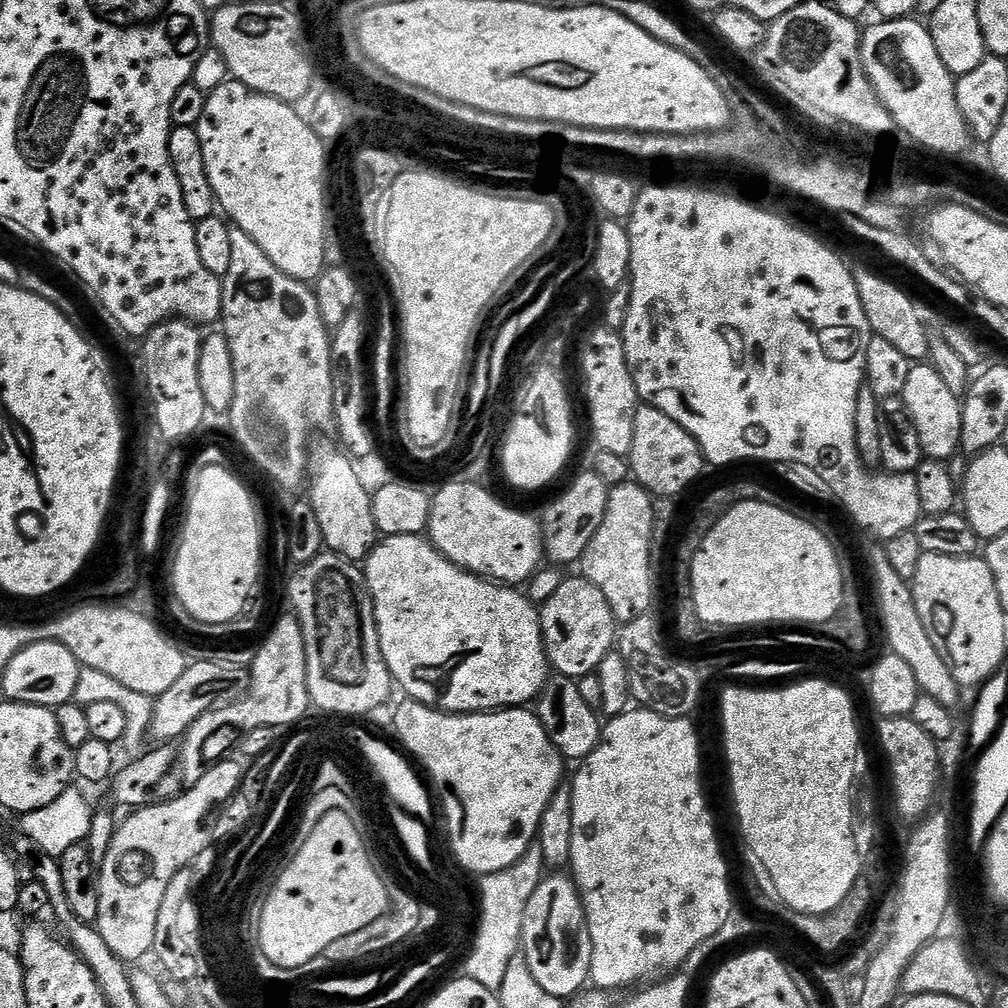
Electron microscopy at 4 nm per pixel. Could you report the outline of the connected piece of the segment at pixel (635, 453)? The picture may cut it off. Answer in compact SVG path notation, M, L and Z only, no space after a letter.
M641 403L634 414L634 442L627 454L628 467L635 483L656 498L672 498L684 492L705 471L704 452L698 442L670 414L662 414L653 404Z

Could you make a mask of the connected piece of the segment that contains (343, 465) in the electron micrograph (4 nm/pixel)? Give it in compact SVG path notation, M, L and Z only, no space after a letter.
M324 452L317 458L316 468L314 464L310 472L310 503L318 518L318 526L322 526L324 548L347 560L364 562L378 543L372 493L366 491L360 477L354 474L352 460L340 452Z

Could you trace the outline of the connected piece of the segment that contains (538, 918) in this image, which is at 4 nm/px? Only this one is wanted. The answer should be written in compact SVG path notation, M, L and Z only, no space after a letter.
M552 874L541 881L526 904L520 943L530 974L534 974L534 982L538 982L542 990L576 994L589 983L592 943L586 935L584 898L575 880L564 874Z

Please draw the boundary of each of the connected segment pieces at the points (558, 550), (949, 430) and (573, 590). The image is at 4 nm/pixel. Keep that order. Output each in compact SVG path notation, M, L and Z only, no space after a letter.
M594 470L584 472L548 509L544 512L544 520L542 516L542 539L544 541L544 550L547 559L552 559L556 564L572 564L575 565L579 561L580 556L586 550L586 546L590 546L590 538L594 538L594 534L598 534L598 526L602 526L602 518L606 514L606 502L608 501L608 493L610 485L602 482L602 478L598 478L598 474Z
M913 363L910 378L906 378L902 399L914 422L914 430L918 430L918 438L922 441L922 450L927 459L947 462L960 452L964 406L962 400L955 397L953 391L946 386L945 379L938 374L932 363Z
M577 578L577 580L564 580L548 596L544 608L539 609L540 629L544 631L544 648L548 651L549 665L559 675L579 678L590 676L600 667L602 658L610 654L618 644L618 621L610 610L610 602L606 602L606 594L598 590L589 580Z

